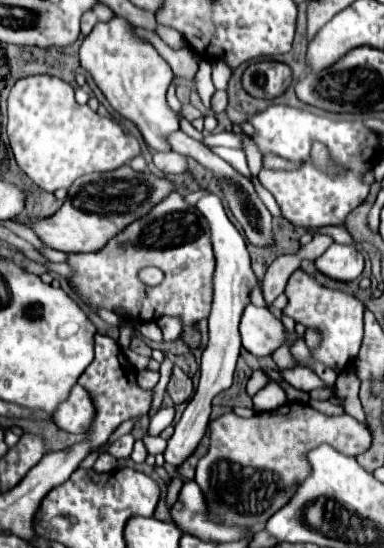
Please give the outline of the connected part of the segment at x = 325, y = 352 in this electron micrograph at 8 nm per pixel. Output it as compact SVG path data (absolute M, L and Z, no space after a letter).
M303 269L293 271L285 287L285 295L289 303L283 309L283 315L291 317L295 323L301 323L309 329L317 329L321 333L321 343L315 349L311 349L311 357L331 367L337 375L343 373L351 365L351 359L355 359L361 349L365 303L351 293L323 287L313 275L305 273Z

